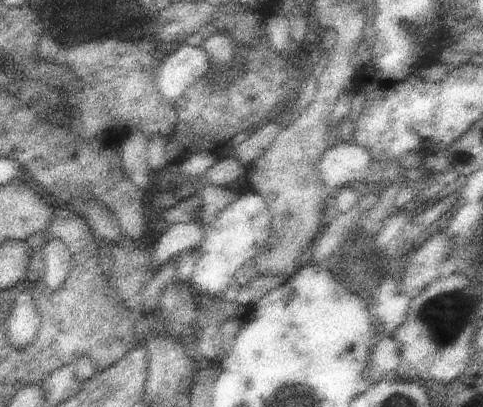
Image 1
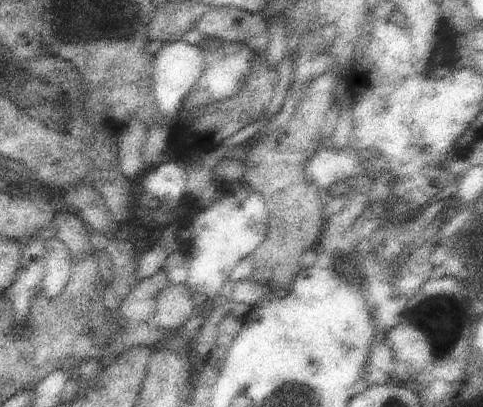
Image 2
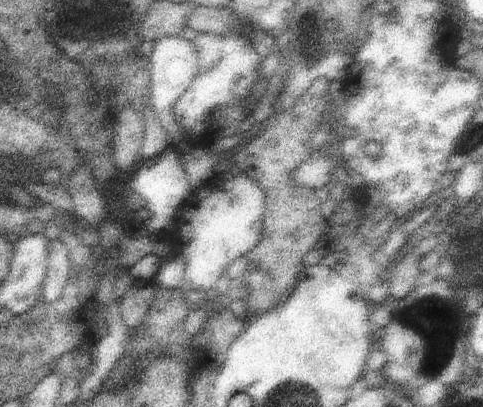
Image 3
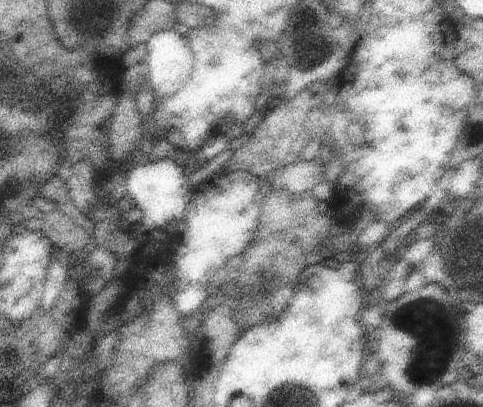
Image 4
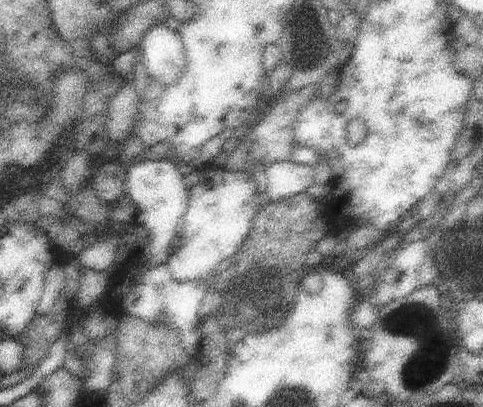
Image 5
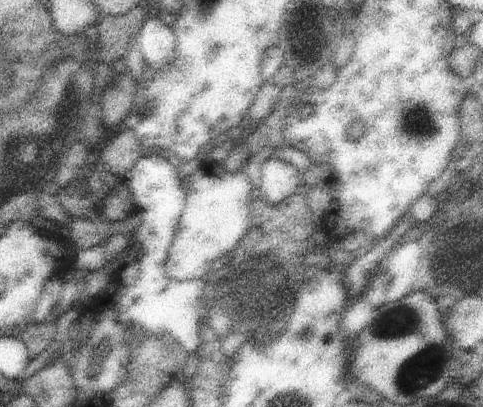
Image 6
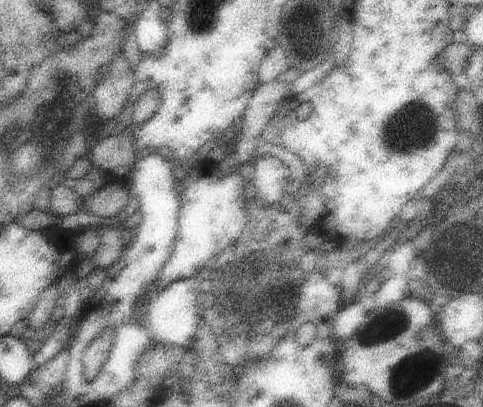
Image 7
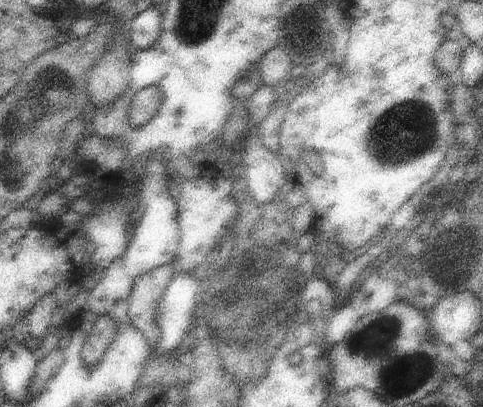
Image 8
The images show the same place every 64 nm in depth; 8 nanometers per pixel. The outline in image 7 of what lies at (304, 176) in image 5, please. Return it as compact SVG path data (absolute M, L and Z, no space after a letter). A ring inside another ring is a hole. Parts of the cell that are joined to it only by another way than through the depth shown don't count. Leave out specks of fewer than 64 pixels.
M257 150L251 154L253 158L253 184L249 186L251 196L257 200L265 200L267 204L277 204L287 190L289 168L273 154L259 154Z

